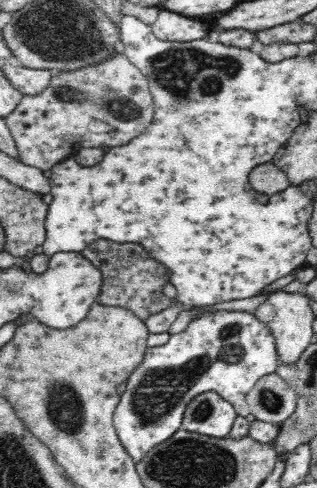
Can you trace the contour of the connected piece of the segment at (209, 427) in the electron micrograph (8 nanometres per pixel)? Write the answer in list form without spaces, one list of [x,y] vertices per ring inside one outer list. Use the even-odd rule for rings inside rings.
[[[204,392],[186,406],[181,429],[209,437],[226,438],[237,417],[238,413],[230,402],[215,392]]]

